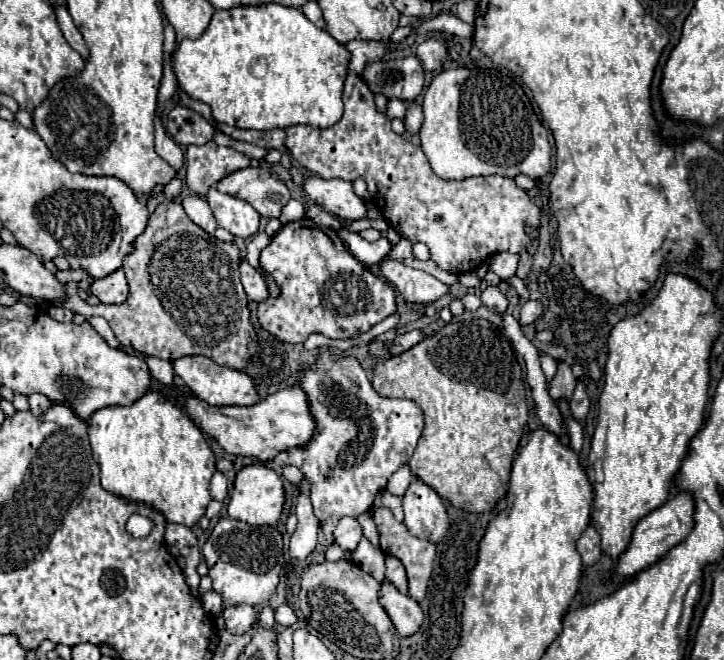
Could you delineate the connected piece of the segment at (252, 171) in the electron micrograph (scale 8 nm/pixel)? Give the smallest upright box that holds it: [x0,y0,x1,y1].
[217,166,289,220]

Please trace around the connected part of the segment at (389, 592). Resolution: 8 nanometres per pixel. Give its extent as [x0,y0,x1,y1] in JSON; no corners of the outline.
[379,582,425,638]

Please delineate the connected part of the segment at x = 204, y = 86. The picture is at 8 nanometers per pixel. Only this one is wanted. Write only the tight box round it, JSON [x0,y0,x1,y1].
[173,2,349,130]

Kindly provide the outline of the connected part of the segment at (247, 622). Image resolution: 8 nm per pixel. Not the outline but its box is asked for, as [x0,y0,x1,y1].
[223,604,255,634]

